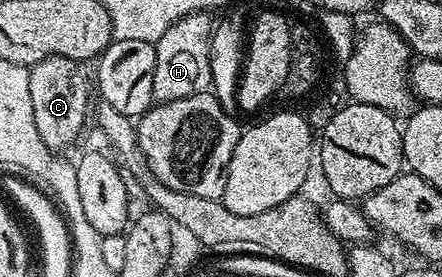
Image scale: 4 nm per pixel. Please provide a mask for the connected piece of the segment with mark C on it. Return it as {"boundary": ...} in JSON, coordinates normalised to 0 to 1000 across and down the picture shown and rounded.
{"boundary":[[[106,202],[93,220],[84,220],[75,238],[66,245],[66,336],[70,343],[70,379],[75,379],[75,419],[79,426],[79,458],[88,473],[88,491],[93,491],[93,505],[102,513],[102,520],[122,549],[140,545],[138,534],[152,531],[179,484],[179,477],[188,462],[188,448],[192,440],[192,419],[197,412],[197,397],[206,390],[206,368],[201,383],[201,325],[206,339],[206,318],[197,310],[197,289],[186,260],[190,253],[186,235],[176,224],[161,217],[156,206],[147,202]]]}

